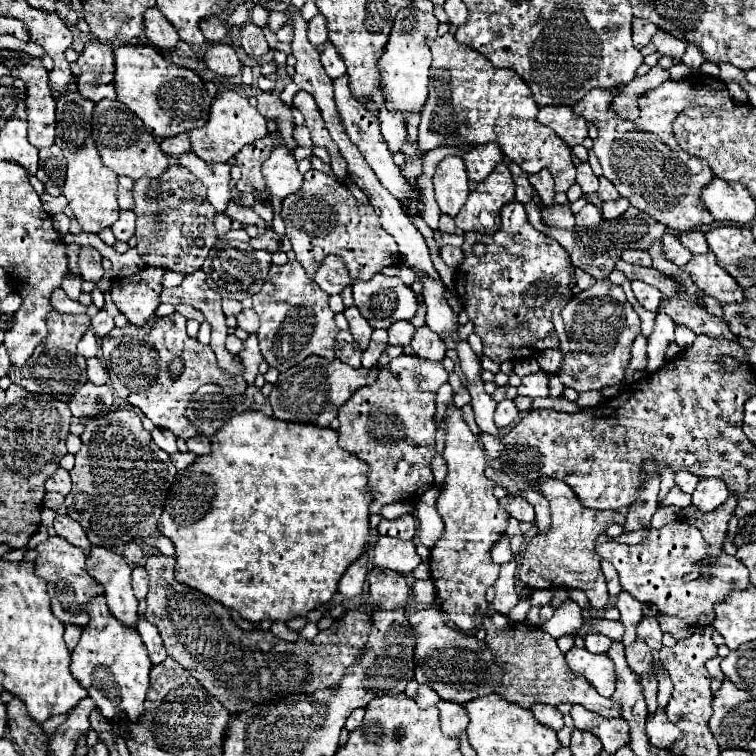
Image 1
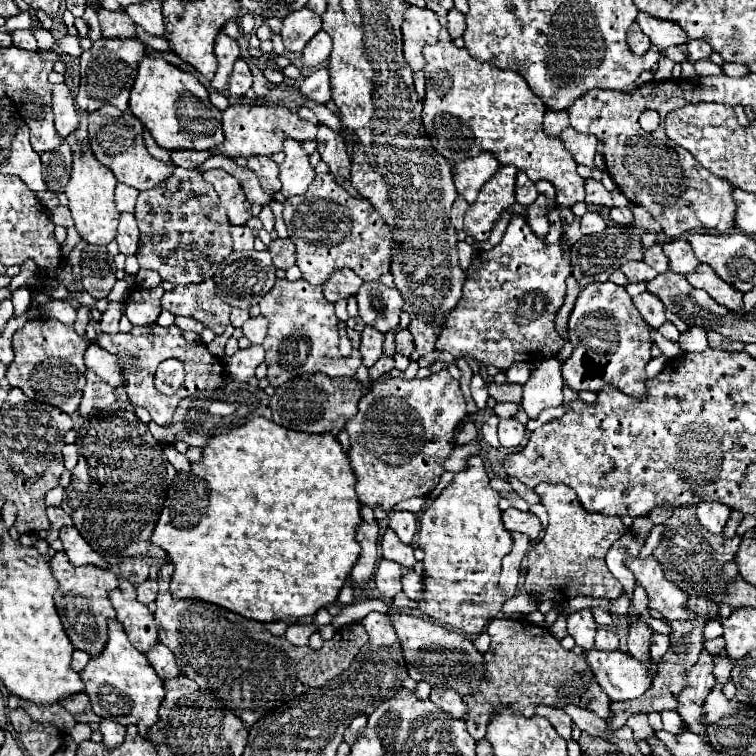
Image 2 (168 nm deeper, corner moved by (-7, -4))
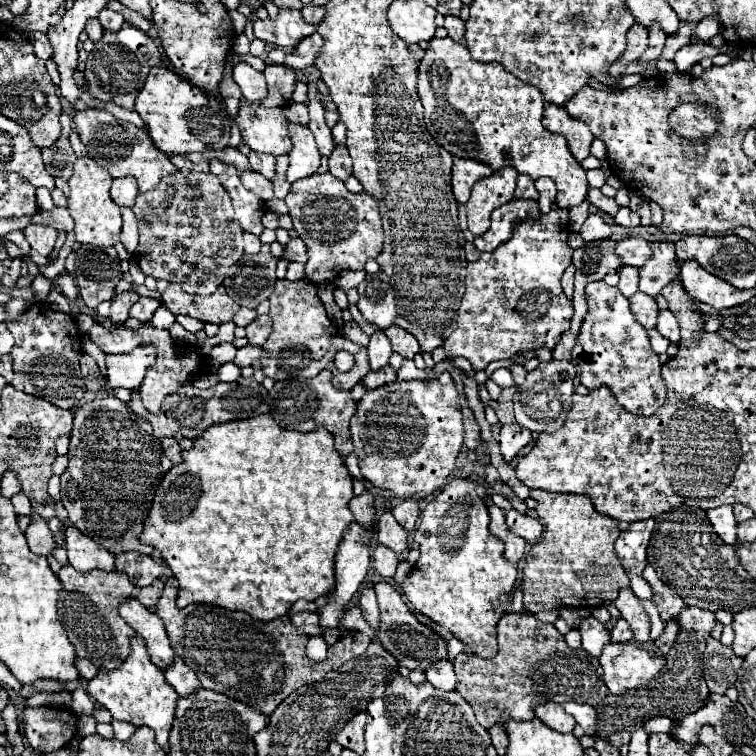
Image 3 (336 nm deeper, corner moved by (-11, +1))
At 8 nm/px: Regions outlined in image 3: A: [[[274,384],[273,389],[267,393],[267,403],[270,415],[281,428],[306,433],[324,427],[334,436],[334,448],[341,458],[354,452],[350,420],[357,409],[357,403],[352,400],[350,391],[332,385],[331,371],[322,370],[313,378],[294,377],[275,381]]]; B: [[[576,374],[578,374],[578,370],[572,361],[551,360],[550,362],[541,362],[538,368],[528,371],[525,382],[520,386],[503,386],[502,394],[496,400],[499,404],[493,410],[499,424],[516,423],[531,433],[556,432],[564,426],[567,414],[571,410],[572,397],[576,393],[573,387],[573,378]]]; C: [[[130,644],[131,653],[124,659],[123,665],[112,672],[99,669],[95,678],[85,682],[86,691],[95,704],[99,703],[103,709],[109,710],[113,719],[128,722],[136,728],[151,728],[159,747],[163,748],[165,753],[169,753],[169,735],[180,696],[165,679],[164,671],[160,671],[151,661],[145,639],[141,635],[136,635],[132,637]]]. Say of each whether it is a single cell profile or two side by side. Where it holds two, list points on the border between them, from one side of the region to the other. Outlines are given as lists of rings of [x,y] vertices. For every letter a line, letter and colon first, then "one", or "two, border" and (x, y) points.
A: one
B: two, border (518, 386), (511, 396), (515, 422)
C: one

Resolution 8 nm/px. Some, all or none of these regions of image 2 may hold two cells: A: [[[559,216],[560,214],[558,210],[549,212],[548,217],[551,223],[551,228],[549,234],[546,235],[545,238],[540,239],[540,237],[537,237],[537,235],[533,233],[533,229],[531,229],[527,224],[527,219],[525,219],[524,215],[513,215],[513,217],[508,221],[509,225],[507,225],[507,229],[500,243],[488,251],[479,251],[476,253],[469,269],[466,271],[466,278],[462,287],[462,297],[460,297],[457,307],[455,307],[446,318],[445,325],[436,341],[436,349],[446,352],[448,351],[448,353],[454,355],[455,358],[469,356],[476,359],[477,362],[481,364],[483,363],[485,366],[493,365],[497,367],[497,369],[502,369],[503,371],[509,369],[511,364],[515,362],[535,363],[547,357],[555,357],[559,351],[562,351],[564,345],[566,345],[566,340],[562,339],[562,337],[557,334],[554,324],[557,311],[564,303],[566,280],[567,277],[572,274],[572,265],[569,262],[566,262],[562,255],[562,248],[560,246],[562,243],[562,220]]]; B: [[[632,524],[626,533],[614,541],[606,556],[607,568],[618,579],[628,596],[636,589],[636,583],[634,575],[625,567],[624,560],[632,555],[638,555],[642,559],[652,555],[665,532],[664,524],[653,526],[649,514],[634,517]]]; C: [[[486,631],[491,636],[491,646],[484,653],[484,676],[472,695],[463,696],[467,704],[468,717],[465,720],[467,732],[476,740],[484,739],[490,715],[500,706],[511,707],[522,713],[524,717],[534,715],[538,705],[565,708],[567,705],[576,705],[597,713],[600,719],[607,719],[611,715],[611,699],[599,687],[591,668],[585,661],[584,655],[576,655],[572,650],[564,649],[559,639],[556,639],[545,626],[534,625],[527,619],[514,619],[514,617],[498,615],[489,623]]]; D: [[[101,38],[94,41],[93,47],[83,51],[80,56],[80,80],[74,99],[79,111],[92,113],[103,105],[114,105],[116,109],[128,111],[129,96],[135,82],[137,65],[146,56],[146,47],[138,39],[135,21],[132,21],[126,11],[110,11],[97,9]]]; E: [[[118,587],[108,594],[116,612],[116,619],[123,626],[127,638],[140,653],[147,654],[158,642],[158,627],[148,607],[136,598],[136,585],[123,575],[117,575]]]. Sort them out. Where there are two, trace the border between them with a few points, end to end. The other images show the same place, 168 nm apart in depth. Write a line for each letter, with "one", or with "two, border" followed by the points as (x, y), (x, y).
A: one
B: two, border (654, 526), (648, 532), (638, 554)
C: one
D: two, border (102, 36), (120, 39), (137, 38)
E: one

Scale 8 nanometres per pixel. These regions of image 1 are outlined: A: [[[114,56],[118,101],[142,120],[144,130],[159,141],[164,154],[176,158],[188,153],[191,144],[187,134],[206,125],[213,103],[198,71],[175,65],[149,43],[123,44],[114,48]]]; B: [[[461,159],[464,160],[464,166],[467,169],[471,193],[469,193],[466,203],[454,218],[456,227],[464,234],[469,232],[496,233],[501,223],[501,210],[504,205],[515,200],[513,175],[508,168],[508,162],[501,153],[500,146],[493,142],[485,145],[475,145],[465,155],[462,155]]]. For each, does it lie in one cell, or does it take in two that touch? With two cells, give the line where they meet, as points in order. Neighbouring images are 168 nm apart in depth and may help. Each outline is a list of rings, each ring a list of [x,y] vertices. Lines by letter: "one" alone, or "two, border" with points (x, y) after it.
A: two, border (186, 134), (181, 132), (159, 141)
B: two, border (505, 161), (502, 160), (471, 190)

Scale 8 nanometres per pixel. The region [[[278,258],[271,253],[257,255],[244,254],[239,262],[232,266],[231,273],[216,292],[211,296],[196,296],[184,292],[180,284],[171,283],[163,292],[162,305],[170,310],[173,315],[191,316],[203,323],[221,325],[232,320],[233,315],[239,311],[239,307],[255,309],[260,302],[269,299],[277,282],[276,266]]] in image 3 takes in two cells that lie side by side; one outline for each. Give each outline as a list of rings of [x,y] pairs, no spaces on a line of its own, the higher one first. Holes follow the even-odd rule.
[[[271,253],[244,254],[232,266],[231,273],[222,285],[227,294],[240,307],[255,309],[260,302],[269,299],[277,282],[278,258]]]
[[[171,283],[163,292],[162,305],[173,315],[191,316],[203,323],[221,325],[232,320],[239,311],[240,304],[235,303],[227,294],[223,285],[219,285],[211,296],[196,296],[184,292],[180,284]]]

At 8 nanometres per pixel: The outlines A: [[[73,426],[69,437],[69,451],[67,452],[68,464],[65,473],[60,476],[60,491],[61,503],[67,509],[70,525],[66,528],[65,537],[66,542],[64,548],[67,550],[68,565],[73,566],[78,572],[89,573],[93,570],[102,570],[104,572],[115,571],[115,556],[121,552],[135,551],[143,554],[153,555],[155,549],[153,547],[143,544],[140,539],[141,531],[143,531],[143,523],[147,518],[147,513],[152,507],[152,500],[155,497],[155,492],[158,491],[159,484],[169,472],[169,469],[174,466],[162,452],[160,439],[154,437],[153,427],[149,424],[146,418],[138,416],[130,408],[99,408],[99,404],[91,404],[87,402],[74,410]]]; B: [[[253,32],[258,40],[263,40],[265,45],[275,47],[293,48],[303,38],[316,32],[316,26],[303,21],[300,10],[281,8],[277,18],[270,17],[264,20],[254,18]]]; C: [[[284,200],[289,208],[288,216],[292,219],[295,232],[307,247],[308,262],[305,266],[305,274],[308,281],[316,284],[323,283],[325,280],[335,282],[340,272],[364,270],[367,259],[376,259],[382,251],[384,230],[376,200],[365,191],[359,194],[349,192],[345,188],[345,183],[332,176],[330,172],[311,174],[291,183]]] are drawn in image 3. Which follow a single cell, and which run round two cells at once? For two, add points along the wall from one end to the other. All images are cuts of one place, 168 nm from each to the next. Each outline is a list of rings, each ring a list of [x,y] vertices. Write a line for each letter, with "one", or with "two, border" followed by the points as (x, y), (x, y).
A: two, border (70, 525), (74, 525), (115, 555)
B: one
C: one

